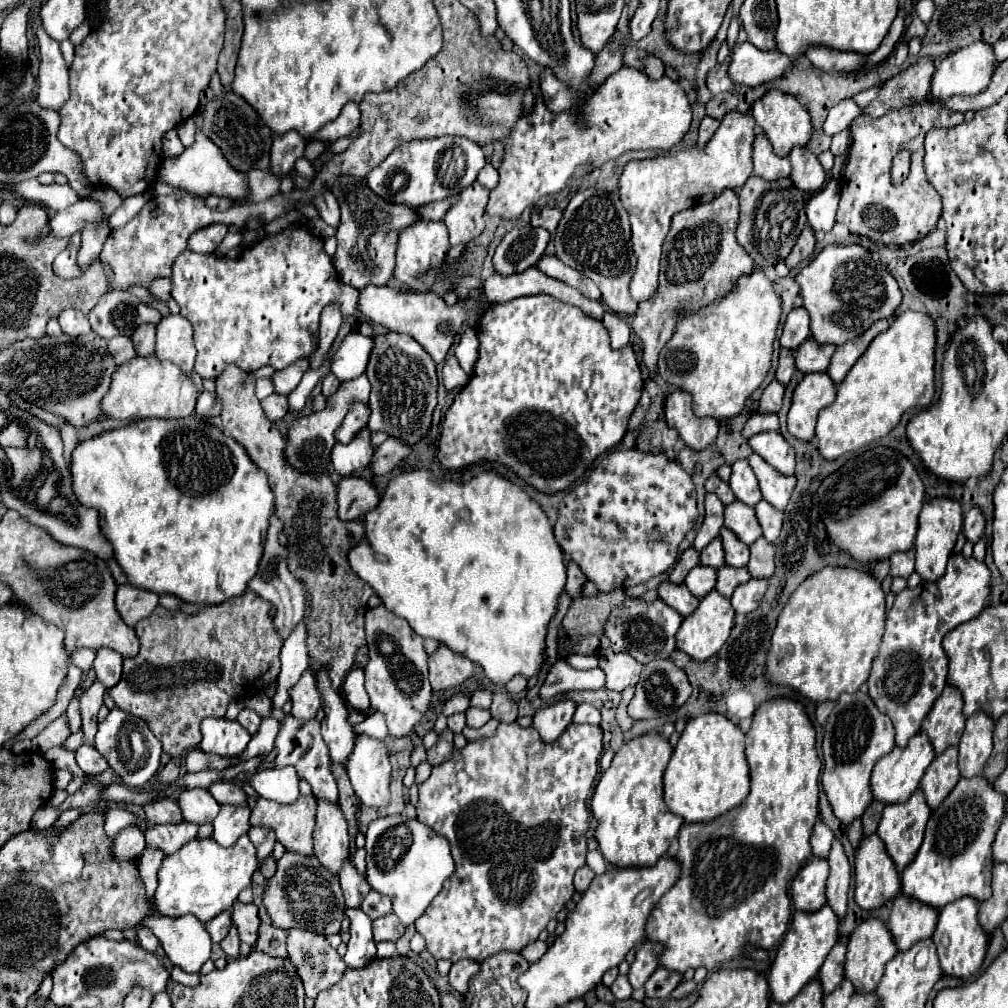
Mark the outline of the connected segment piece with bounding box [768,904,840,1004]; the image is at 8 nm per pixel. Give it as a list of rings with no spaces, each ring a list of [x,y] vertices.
[[[824,904],[818,912],[794,912],[790,928],[778,948],[776,960],[772,964],[768,984],[770,984],[770,998],[776,1000],[778,1004],[788,1004],[800,990],[802,986],[818,976],[820,966],[824,964],[828,952],[838,940],[838,926],[840,918],[834,914],[834,910]]]

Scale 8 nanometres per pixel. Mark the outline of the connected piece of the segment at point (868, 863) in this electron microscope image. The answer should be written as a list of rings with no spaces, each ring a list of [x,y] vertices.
[[[878,834],[866,836],[856,850],[856,904],[864,910],[878,908],[900,892],[898,870]]]

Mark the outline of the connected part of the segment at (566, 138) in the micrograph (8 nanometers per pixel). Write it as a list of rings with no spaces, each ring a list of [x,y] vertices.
[[[620,68],[612,76],[600,84],[594,94],[576,110],[554,114],[546,108],[542,98],[536,98],[530,112],[522,112],[510,134],[502,140],[504,156],[498,168],[500,182],[490,192],[490,202],[486,206],[488,216],[500,216],[504,220],[518,220],[528,206],[536,206],[542,196],[556,194],[566,188],[566,180],[580,180],[590,174],[594,168],[602,166],[608,160],[616,160],[622,152],[628,150],[666,150],[676,146],[686,130],[690,128],[692,112],[690,102],[686,98],[684,88],[662,76],[660,80],[652,80],[642,70],[636,68]]]

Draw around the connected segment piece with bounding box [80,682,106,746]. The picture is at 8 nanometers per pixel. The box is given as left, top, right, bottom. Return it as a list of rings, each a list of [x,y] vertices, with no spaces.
[[[94,682],[86,692],[84,696],[80,698],[80,710],[82,710],[82,730],[84,730],[84,740],[86,744],[94,744],[94,734],[96,734],[96,728],[98,728],[98,710],[100,706],[104,704],[102,702],[102,696],[106,694],[106,690],[102,688],[102,684]]]

